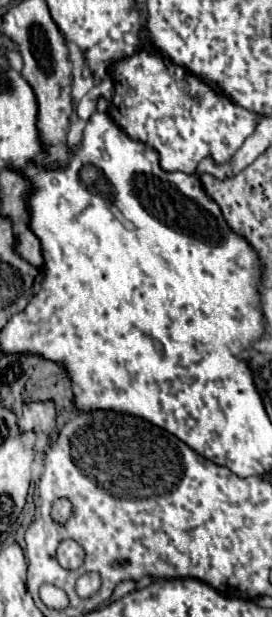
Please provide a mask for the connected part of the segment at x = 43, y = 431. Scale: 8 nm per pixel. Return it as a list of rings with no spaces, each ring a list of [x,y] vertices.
[[[27,403],[19,417],[19,431],[33,431],[37,435],[49,435],[55,429],[55,407],[47,403]]]

